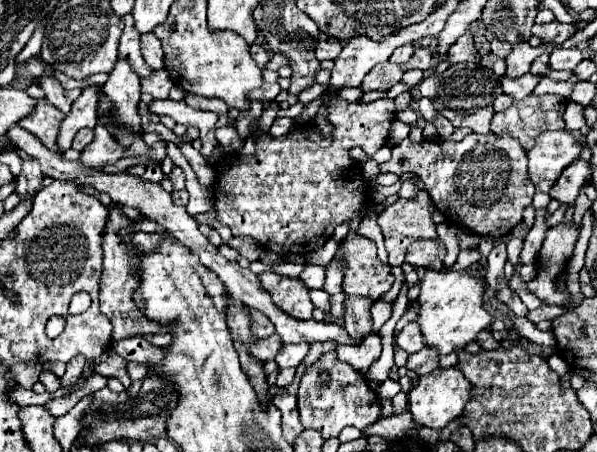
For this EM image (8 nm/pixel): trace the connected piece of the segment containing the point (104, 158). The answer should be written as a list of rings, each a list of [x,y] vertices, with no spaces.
[[[97,122],[95,140],[79,154],[79,162],[83,166],[101,170],[103,164],[115,164],[123,154],[125,148],[121,148],[121,144],[117,142],[115,132],[109,130],[105,122]]]

